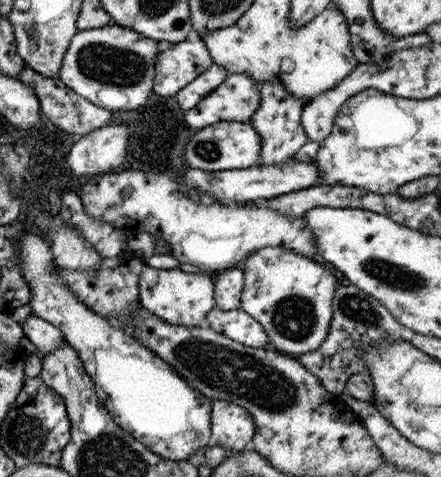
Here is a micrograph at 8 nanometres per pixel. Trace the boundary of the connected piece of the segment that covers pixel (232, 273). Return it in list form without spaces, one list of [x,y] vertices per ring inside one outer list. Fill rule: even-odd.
[[[237,266],[225,269],[213,276],[213,300],[215,308],[225,310],[239,309],[243,288],[243,273]]]

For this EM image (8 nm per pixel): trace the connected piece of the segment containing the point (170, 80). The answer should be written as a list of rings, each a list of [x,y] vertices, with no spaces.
[[[187,38],[175,44],[164,45],[155,56],[153,93],[171,96],[187,86],[213,64],[201,38]]]

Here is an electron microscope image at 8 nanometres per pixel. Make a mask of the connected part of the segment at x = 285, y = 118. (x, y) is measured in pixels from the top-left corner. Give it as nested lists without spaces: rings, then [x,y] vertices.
[[[273,77],[269,81],[263,81],[258,86],[260,102],[259,108],[253,112],[253,116],[249,118],[249,124],[253,125],[253,129],[260,137],[259,145],[259,165],[275,165],[275,163],[283,163],[287,159],[291,159],[291,156],[308,141],[303,127],[301,127],[301,110],[307,103],[305,99],[299,99],[295,95],[291,95],[289,91],[283,89],[283,83]]]

